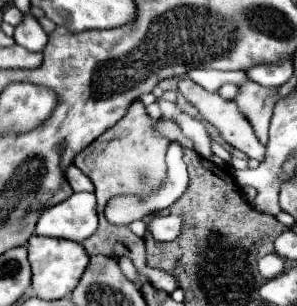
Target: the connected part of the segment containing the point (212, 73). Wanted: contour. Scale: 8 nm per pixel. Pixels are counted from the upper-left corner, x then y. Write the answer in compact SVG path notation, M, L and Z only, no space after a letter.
M191 69L188 77L206 90L217 92L224 83L239 84L248 80L243 71L218 71L214 69Z

